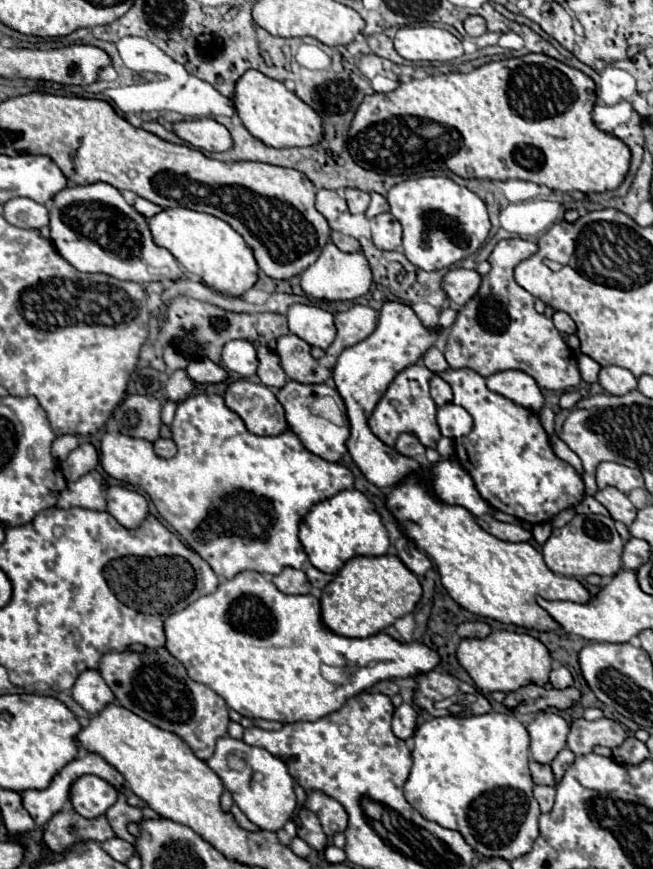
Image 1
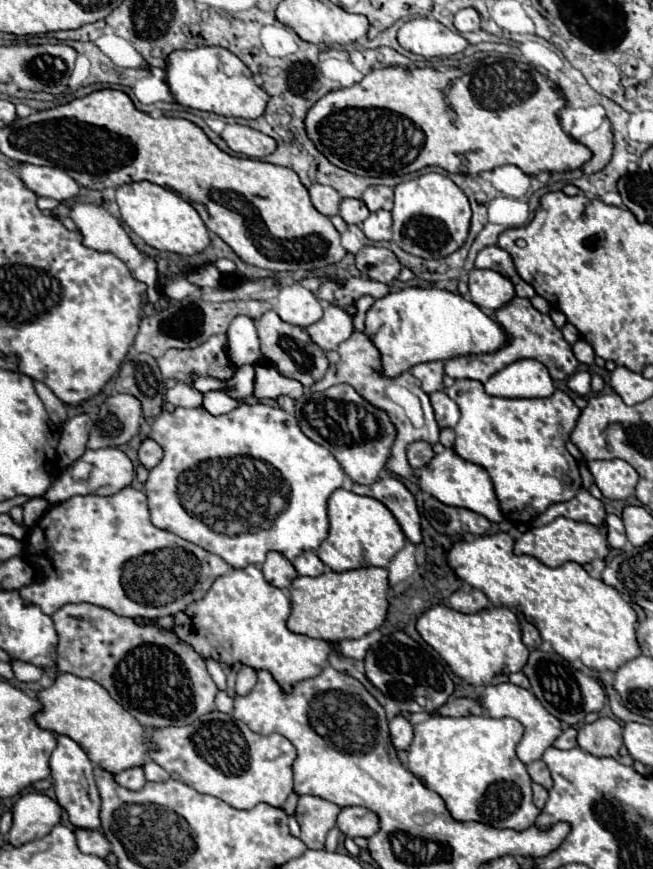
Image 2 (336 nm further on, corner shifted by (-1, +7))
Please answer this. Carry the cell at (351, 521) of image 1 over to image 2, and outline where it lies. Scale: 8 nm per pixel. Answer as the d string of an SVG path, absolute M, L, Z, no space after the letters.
M338 488L336 492L332 492L328 500L328 518L330 518L330 532L328 538L320 544L316 554L334 572L346 572L364 566L386 568L388 562L394 558L394 554L404 548L406 536L398 520L376 498L358 496L350 490Z

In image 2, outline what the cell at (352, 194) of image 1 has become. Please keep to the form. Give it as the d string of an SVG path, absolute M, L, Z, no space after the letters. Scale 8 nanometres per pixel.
M346 198L342 200L340 204L340 216L346 220L346 224L356 224L360 226L366 218L368 218L370 210L366 208L366 204L362 200L352 200L352 198Z

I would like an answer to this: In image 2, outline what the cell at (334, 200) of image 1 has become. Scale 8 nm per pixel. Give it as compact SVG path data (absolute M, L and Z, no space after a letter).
M312 184L308 188L310 192L310 198L312 198L312 204L318 212L326 214L326 216L334 216L338 214L338 206L340 206L340 194L330 188L330 186L322 186L322 184Z

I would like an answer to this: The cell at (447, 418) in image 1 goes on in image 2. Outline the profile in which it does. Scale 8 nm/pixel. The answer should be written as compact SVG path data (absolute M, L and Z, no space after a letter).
M444 390L430 394L430 404L434 408L434 416L440 428L454 428L456 422L460 420L460 410L454 400L448 398Z

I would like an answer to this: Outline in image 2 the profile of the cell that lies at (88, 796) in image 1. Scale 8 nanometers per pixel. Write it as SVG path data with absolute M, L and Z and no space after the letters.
M56 734L56 742L58 742L58 746L54 748L54 752L50 756L50 770L52 770L56 800L68 812L70 822L74 826L98 830L100 828L100 816L98 816L98 812L100 812L100 794L96 790L94 776L92 776L94 764L90 762L86 752L72 738L68 738L64 734Z

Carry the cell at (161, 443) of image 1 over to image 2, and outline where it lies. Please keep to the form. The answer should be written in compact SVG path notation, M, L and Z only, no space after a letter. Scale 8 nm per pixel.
M144 440L142 446L138 448L138 462L150 470L162 460L162 448L154 440Z

